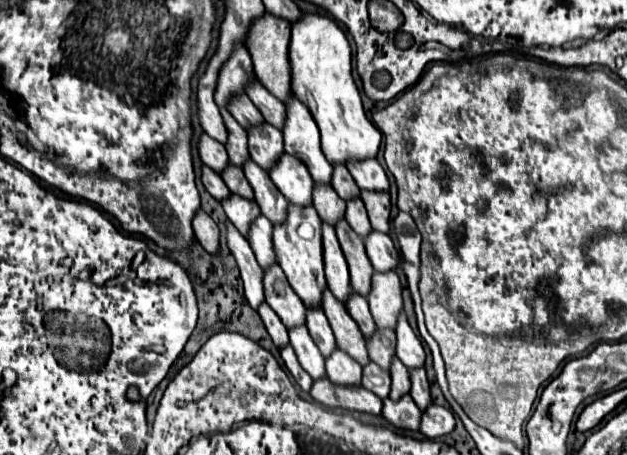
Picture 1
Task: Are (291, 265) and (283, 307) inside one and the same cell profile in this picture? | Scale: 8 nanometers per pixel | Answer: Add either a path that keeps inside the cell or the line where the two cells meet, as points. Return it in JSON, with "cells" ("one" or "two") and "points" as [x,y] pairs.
{"cells":"two","points":[[278,264],[286,274],[288,283],[294,289],[294,293],[302,300],[303,306],[306,306],[307,310]]}

